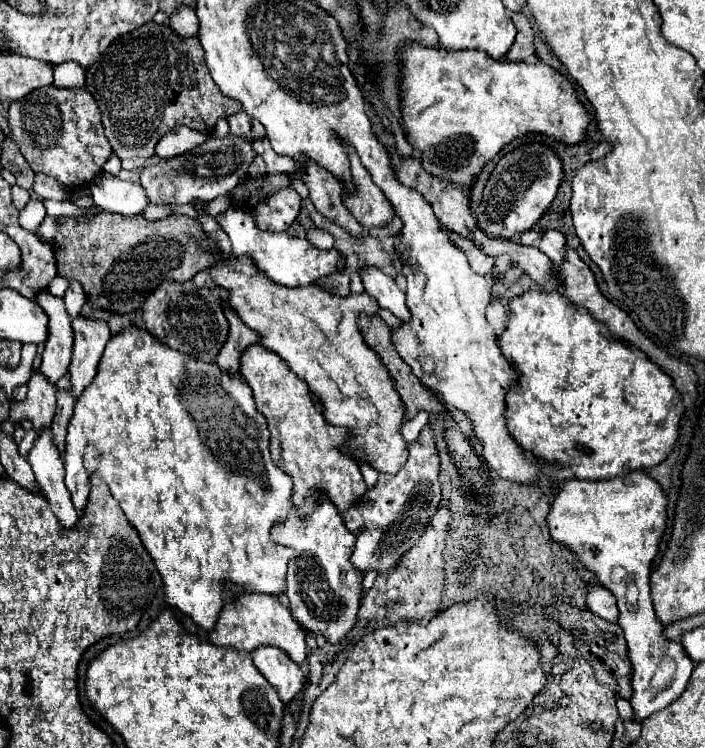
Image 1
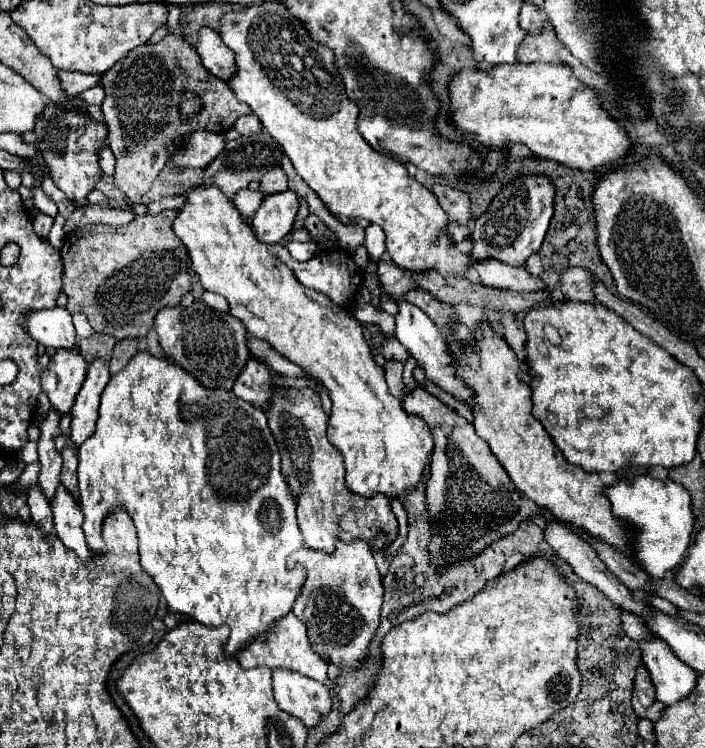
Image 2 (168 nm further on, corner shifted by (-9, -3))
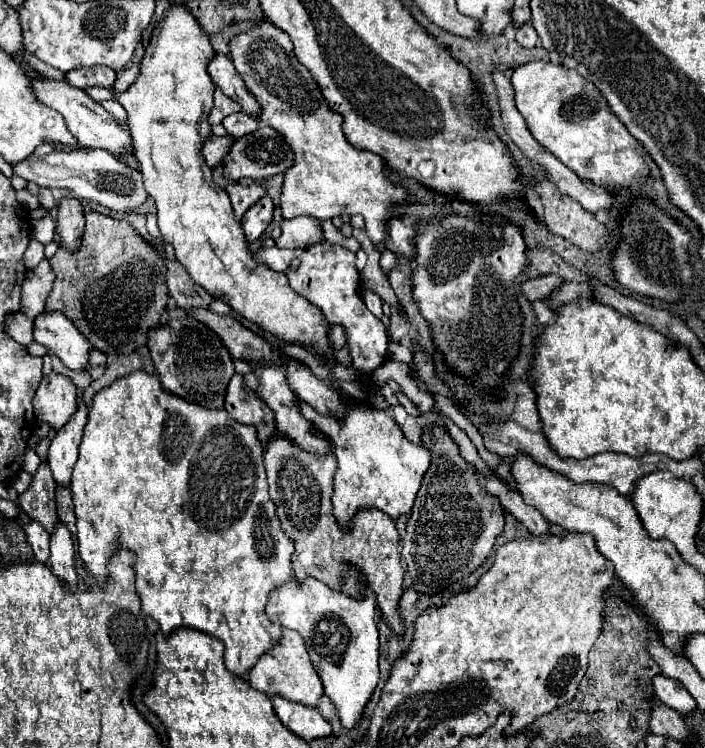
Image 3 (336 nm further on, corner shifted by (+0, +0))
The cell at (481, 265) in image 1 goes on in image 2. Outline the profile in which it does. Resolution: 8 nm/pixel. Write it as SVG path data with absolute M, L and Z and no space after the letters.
M488 257L472 263L472 267L478 271L480 281L490 287L502 287L512 291L538 291L546 287L540 277L532 277L522 265L518 267L506 265L506 263L500 263L498 259Z

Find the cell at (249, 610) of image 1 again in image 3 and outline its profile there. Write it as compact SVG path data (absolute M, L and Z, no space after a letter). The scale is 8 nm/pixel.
M283 628L283 638L279 640L279 644L275 644L267 656L261 656L259 664L255 664L249 670L247 680L255 690L267 694L269 698L281 696L285 700L299 702L303 706L317 706L319 698L323 696L321 680L319 680L313 664L309 664L309 654L305 652L305 644L303 644L301 636L297 636L297 632L289 632L287 628Z

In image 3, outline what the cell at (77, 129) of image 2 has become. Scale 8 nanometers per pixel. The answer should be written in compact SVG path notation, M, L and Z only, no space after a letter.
M63 198L59 202L57 212L57 234L59 234L59 246L67 248L69 252L77 252L83 238L83 206L79 200Z

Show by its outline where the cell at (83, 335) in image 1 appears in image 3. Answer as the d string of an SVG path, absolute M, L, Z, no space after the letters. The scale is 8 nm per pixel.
M79 400L79 410L73 414L73 420L61 428L61 432L55 434L51 446L49 446L49 468L57 482L57 486L69 486L71 484L71 470L77 462L79 444L83 436L83 426L87 422L87 406Z

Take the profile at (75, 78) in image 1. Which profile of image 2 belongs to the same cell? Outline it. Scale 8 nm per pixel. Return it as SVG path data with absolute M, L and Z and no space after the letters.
M96 85L96 87L90 87L90 91L82 91L80 95L78 95L78 101L80 103L86 103L88 107L100 107L102 105L102 99L104 99L104 89L100 87L100 85Z

